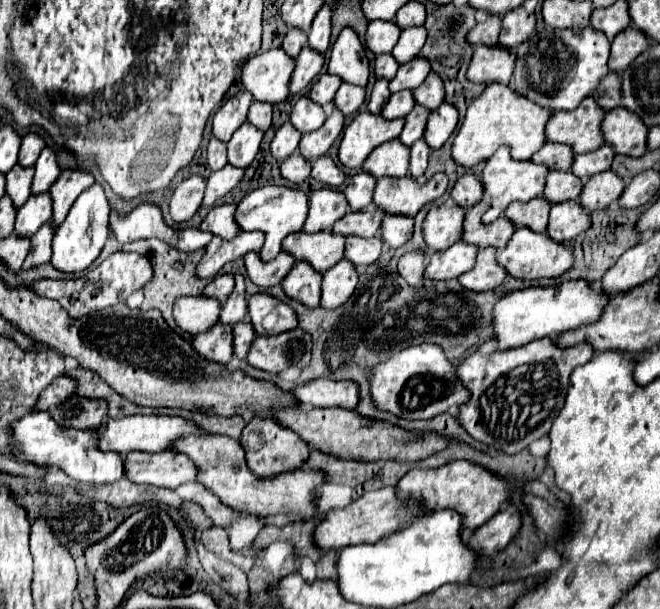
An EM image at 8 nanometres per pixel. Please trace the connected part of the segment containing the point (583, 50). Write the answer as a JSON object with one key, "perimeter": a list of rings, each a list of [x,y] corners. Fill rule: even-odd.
{"perimeter":[[[544,28],[536,32],[520,48],[514,50],[516,54],[516,68],[510,80],[510,86],[520,96],[534,100],[542,108],[550,112],[572,110],[578,106],[586,96],[590,96],[600,80],[608,74],[608,56],[610,56],[610,42],[602,32],[594,28],[566,28],[556,34],[556,28]]]}

